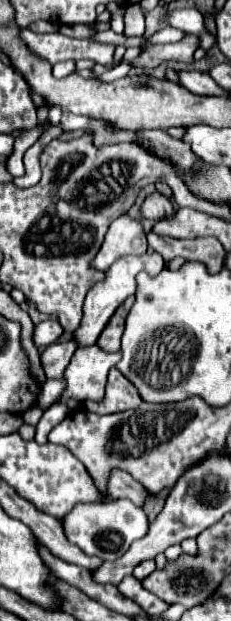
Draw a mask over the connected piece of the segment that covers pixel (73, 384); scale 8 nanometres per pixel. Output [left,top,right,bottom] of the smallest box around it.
[57,346,121,402]

